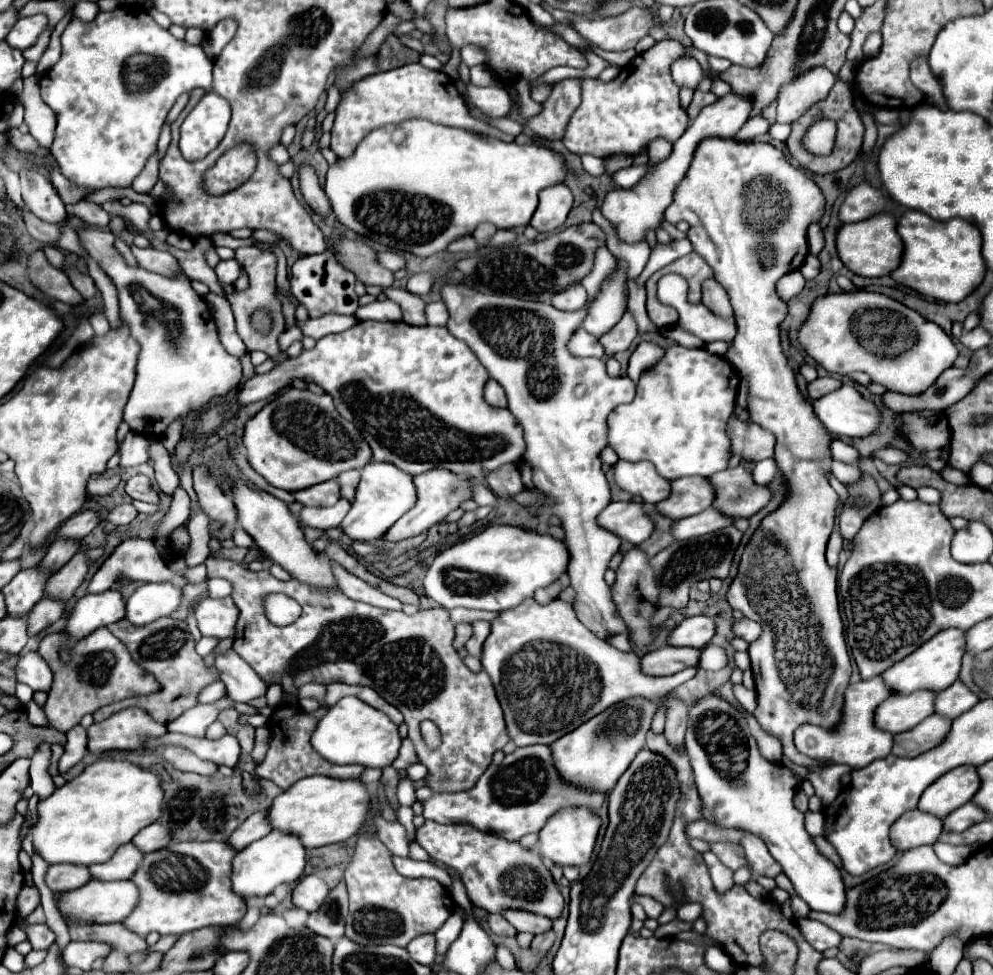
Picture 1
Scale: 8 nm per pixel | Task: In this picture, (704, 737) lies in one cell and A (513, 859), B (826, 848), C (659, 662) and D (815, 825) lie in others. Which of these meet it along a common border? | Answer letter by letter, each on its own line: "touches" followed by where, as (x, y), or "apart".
A: apart
B: touches (823, 854)
C: apart
D: touches (805, 827)

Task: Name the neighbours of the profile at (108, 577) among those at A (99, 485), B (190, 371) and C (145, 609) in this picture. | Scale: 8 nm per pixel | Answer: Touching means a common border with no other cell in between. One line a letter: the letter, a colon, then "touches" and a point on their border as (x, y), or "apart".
A: apart
B: apart
C: touches (161, 581)

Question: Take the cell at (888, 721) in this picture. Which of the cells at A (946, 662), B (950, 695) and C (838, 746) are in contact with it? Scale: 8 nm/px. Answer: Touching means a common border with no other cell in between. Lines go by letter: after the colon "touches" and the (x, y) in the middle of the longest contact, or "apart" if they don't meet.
A: touches (914, 690)
B: touches (934, 701)
C: touches (874, 716)

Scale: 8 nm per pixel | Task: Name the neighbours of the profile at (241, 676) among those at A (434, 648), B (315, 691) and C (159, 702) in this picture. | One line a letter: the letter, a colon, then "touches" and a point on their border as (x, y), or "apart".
A: touches (250, 666)
B: apart
C: touches (217, 673)

